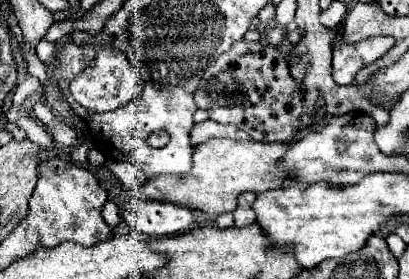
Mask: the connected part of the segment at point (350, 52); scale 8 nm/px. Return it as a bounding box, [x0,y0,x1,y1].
[332,25,392,85]

